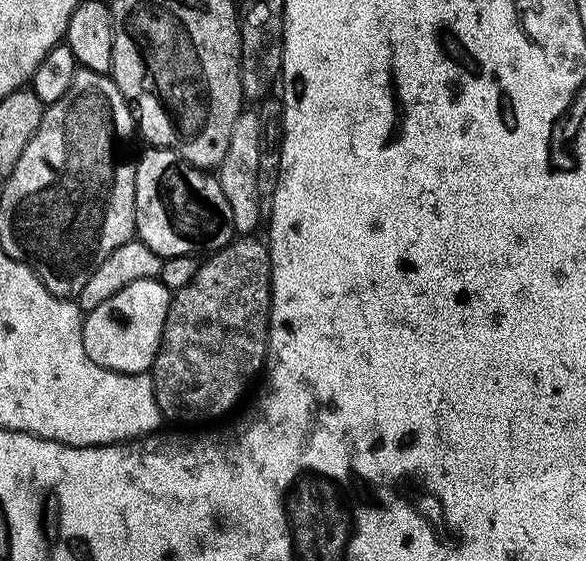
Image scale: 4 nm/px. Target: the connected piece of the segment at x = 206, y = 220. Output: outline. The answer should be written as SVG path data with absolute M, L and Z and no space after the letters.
M151 147L138 156L135 164L135 235L164 260L220 251L236 238L237 232L233 225L233 209L229 209L218 178L210 170L185 162L175 151Z

